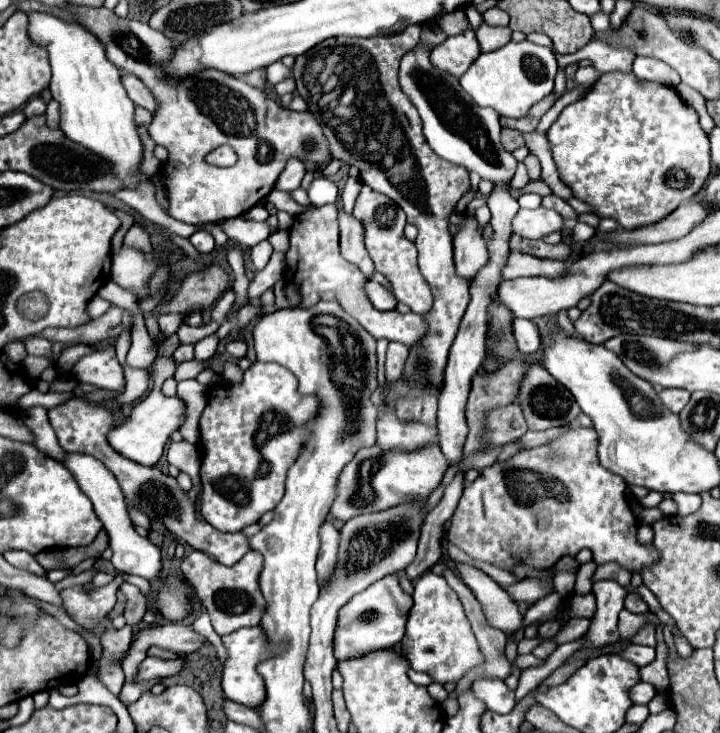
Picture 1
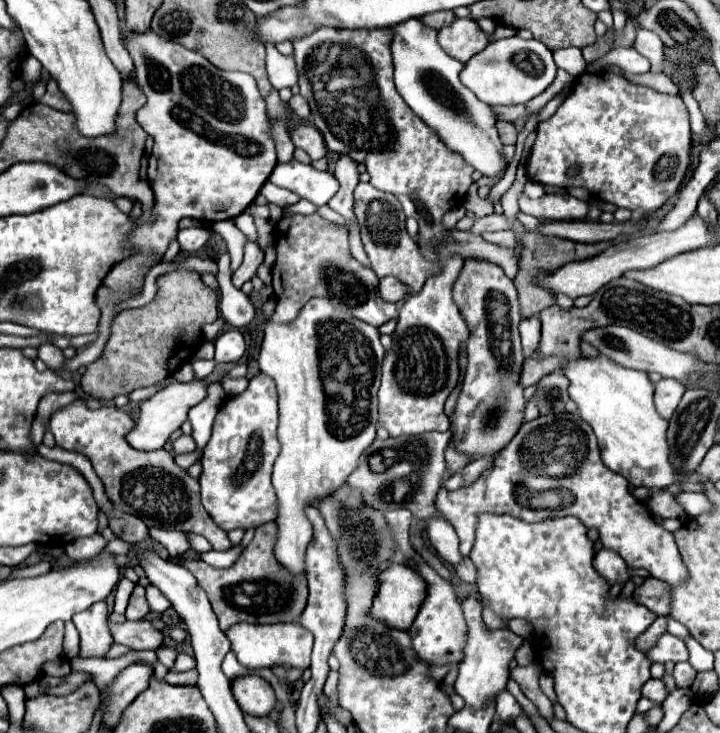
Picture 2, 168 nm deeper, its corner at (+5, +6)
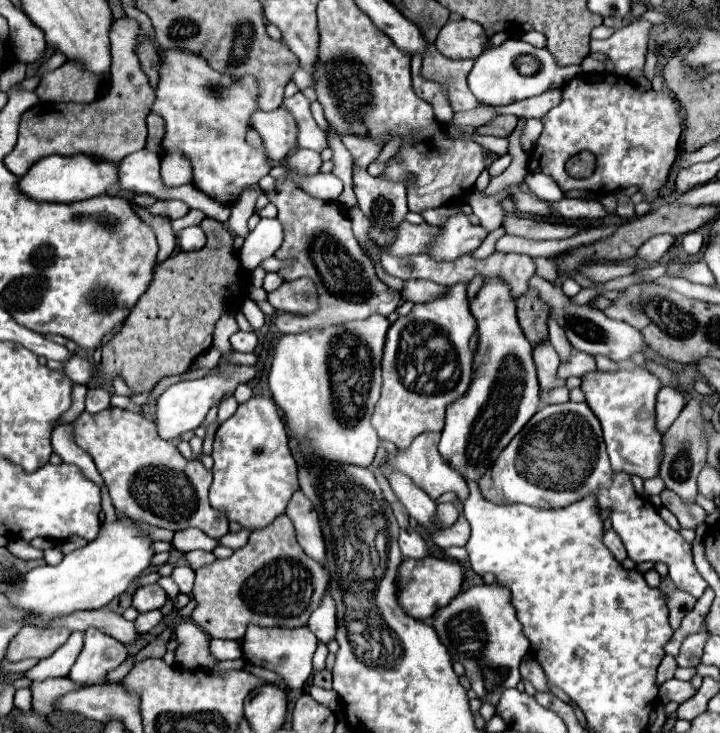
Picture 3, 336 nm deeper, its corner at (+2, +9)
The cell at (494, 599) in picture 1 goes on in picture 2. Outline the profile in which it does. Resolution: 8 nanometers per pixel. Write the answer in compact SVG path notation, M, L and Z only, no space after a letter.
M428 518L426 520L426 534L436 552L450 564L458 564L462 554L458 552L458 536L456 530L444 518Z

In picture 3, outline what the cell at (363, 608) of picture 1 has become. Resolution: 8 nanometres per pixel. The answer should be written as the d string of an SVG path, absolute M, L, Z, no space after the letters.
M425 557L425 559L405 559L399 565L399 591L397 591L397 601L401 609L419 621L433 617L441 607L445 607L461 589L463 581L463 567L457 561L447 561L447 559L435 559L435 557Z

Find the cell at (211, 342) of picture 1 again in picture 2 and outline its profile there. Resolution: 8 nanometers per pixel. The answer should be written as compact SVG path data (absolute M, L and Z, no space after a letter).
M224 252L220 254L218 262L218 284L222 290L222 306L220 312L226 316L226 322L234 328L244 328L252 322L252 318L256 316L256 308L252 306L252 302L248 300L248 296L234 288L234 284L230 282L230 254Z

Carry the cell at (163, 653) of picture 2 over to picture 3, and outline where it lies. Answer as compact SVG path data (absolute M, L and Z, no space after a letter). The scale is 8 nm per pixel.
M181 621L175 629L179 647L175 649L175 663L187 669L207 669L213 663L221 663L223 669L235 669L233 661L217 661L209 655L209 637L191 621Z

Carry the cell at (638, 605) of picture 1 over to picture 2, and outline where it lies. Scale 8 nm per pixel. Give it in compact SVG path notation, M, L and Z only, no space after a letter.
M650 576L650 578L646 578L646 582L642 586L638 586L634 590L634 598L636 598L636 602L650 608L654 614L668 616L670 602L672 602L672 590L668 590L668 588L670 586L666 582Z

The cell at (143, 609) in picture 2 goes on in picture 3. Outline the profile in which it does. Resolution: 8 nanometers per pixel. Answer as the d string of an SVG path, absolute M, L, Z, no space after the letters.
M157 583L139 587L133 595L133 607L139 613L147 613L151 609L161 609L165 601L167 601L167 593Z

